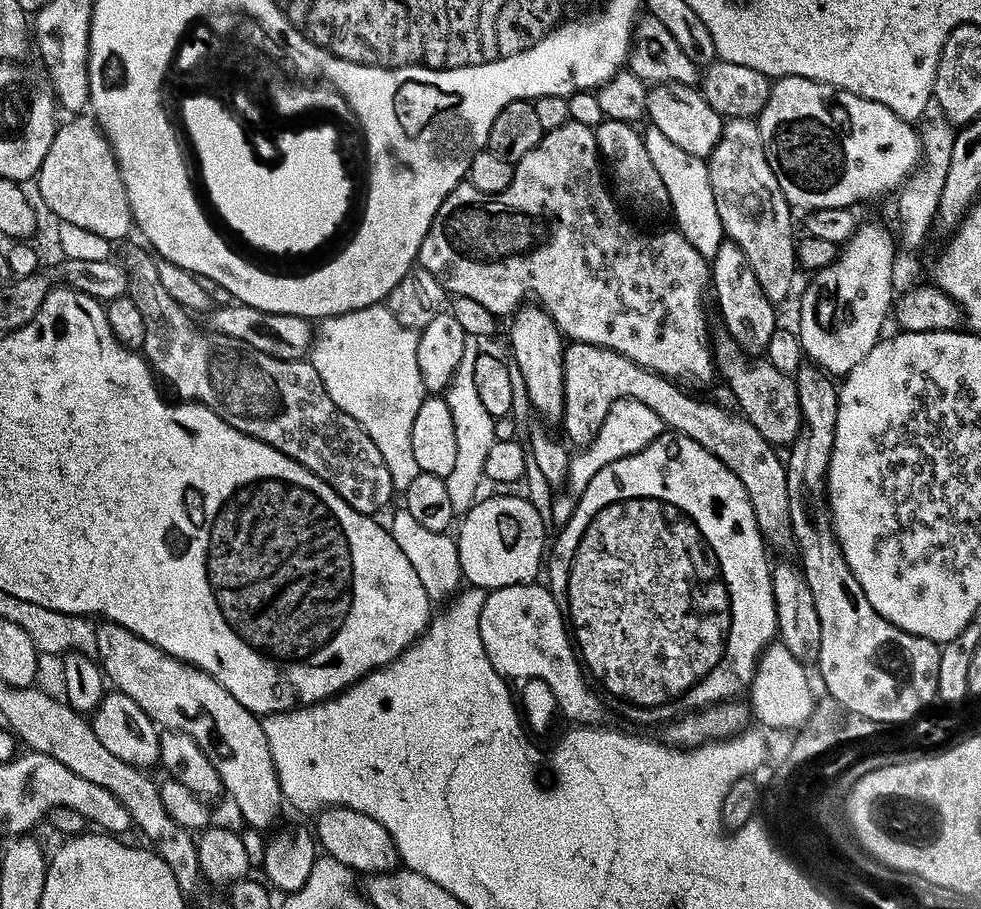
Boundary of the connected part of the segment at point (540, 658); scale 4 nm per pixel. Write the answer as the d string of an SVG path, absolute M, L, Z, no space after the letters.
M543 583L515 584L487 593L484 609L480 612L480 638L500 677L514 686L522 685L520 676L543 677L553 691L557 709L565 712L571 723L583 726L594 716L603 716L604 706L598 696L590 697L580 688L576 664L572 664L568 644L564 644L563 621L556 599Z

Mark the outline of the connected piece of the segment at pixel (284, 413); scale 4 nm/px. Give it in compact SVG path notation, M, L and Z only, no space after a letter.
M204 334L200 339L200 348L196 350L200 362L210 366L208 376L208 400L204 405L218 418L222 418L230 426L234 426L242 434L253 436L271 448L277 448L294 462L298 462L306 470L310 470L322 482L326 482L354 510L364 516L376 514L379 508L384 508L394 497L394 489L390 482L390 470L386 470L386 462L382 462L382 454L378 446L362 430L350 414L341 412L338 406L326 394L318 374L312 369L307 359L279 360L270 358L270 354L262 354L242 341L217 334Z

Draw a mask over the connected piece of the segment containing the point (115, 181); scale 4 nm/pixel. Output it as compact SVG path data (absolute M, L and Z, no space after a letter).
M84 114L75 117L76 124L61 123L54 134L54 142L46 154L38 173L40 196L44 204L57 216L57 221L73 224L82 230L90 230L110 242L120 240L128 231L133 231L134 221L130 202L126 198L126 186L122 182L120 167L116 164L116 155L108 143L107 136L100 131L99 124L90 122Z

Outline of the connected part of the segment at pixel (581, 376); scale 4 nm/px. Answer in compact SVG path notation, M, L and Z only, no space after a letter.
M569 343L564 350L564 418L562 421L562 429L564 428L565 434L568 435L574 443L578 444L576 446L587 446L598 434L599 427L602 426L603 419L606 418L607 411L610 410L610 406L614 405L614 402L624 397L646 398L651 410L654 410L654 413L658 414L658 416L664 420L665 425L667 425L671 431L682 434L686 438L694 438L694 442L698 442L698 446L702 446L702 450L710 450L710 454L714 454L714 458L718 458L718 462L725 464L725 466L736 475L738 482L742 482L742 486L746 486L746 494L750 498L750 506L754 510L754 518L758 522L758 530L765 541L767 541L771 547L773 544L780 552L793 551L794 541L792 538L792 523L790 522L790 498L788 497L788 487L786 486L786 464L782 459L781 453L779 456L779 454L776 453L779 451L777 451L773 445L768 444L766 438L762 438L762 434L758 434L758 430L754 430L754 426L744 415L735 414L736 416L731 416L726 409L718 408L714 404L699 404L694 397L687 396L680 388L683 387L681 387L679 383L669 380L667 376L659 376L656 372L650 371L649 368L638 366L633 360L626 358L622 354L618 354L612 348L603 348L602 346L594 346L593 344Z

